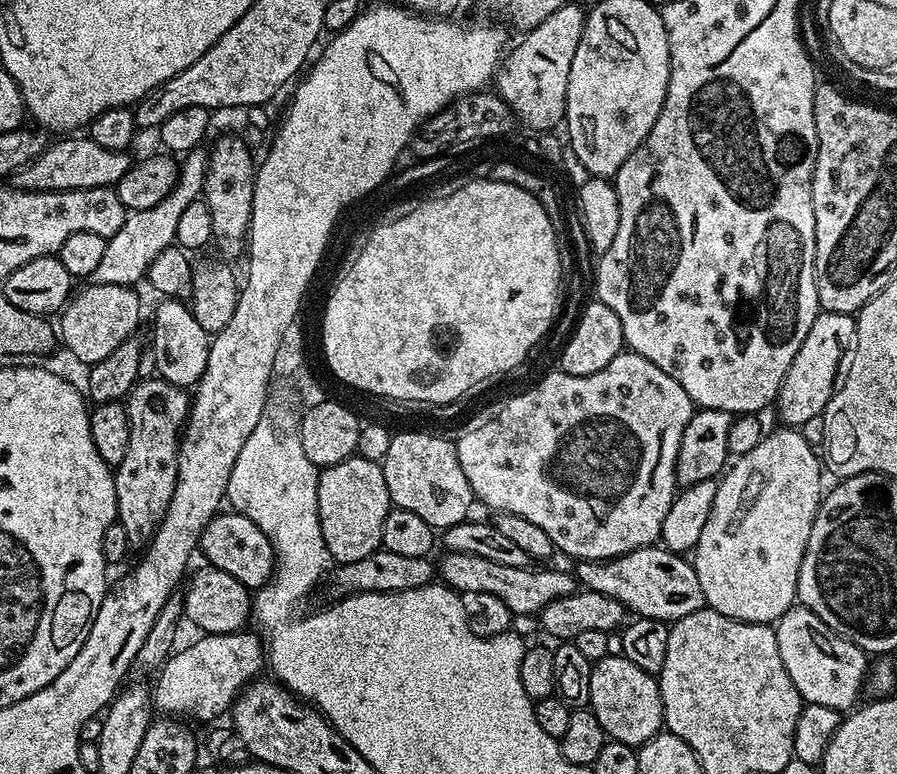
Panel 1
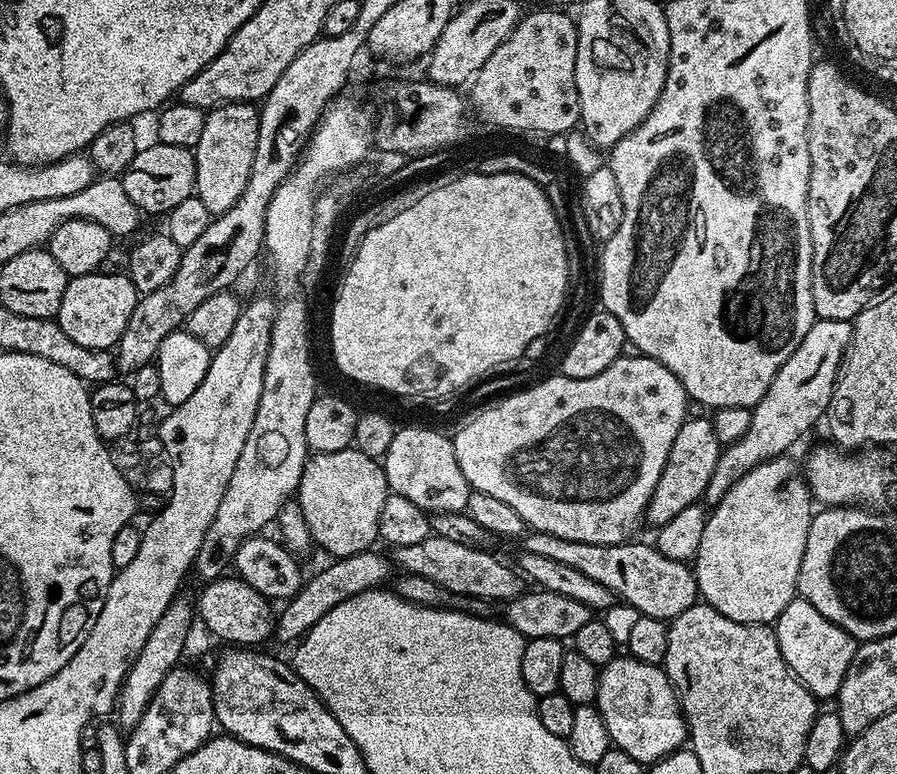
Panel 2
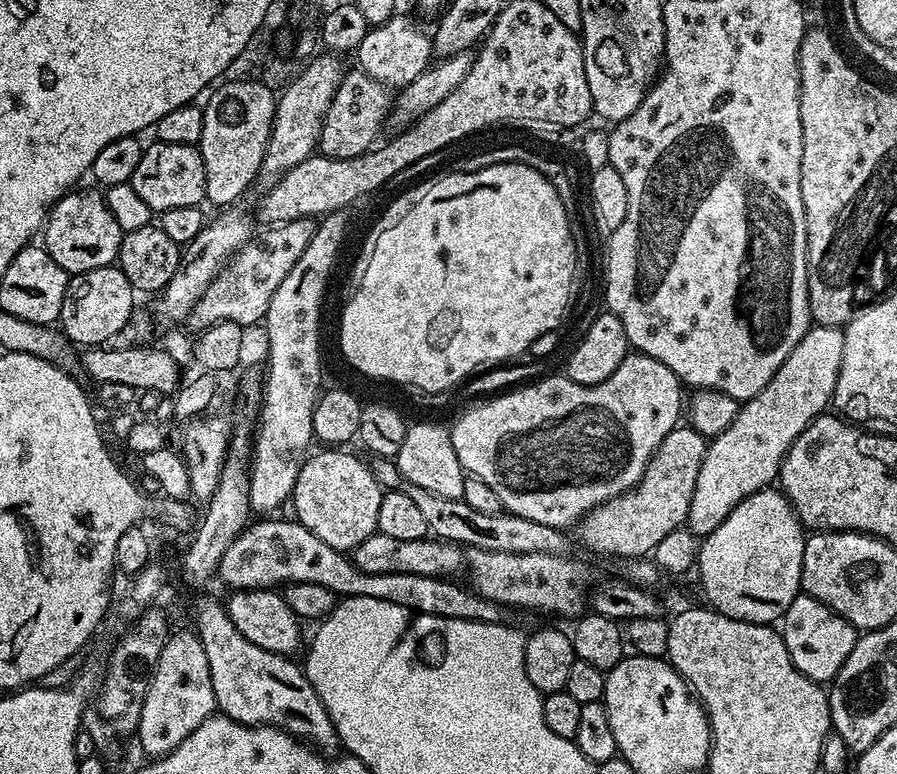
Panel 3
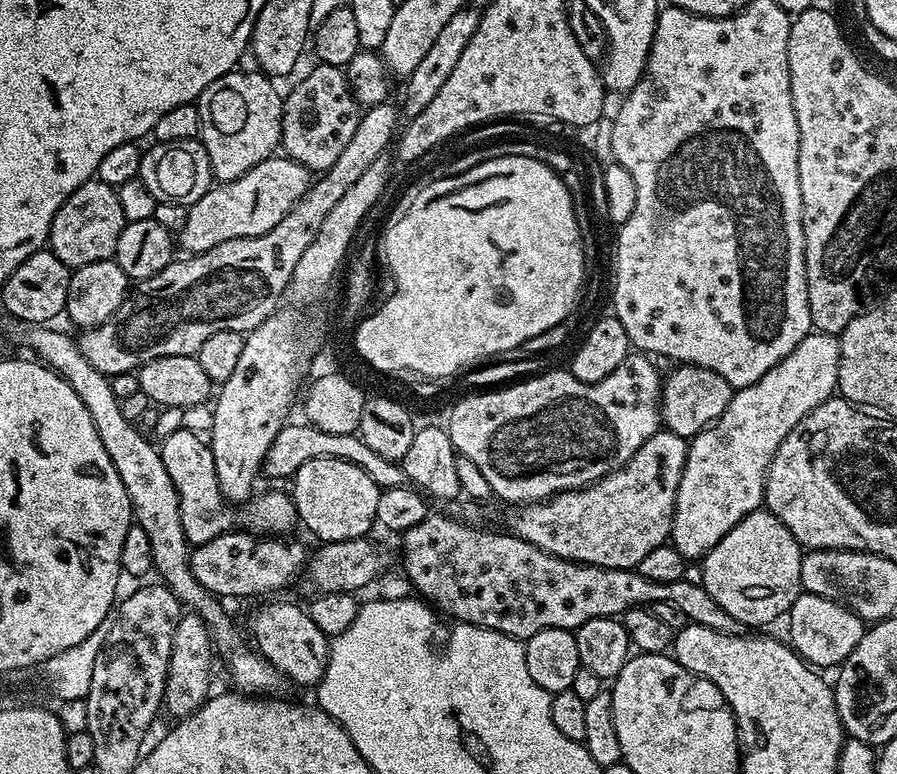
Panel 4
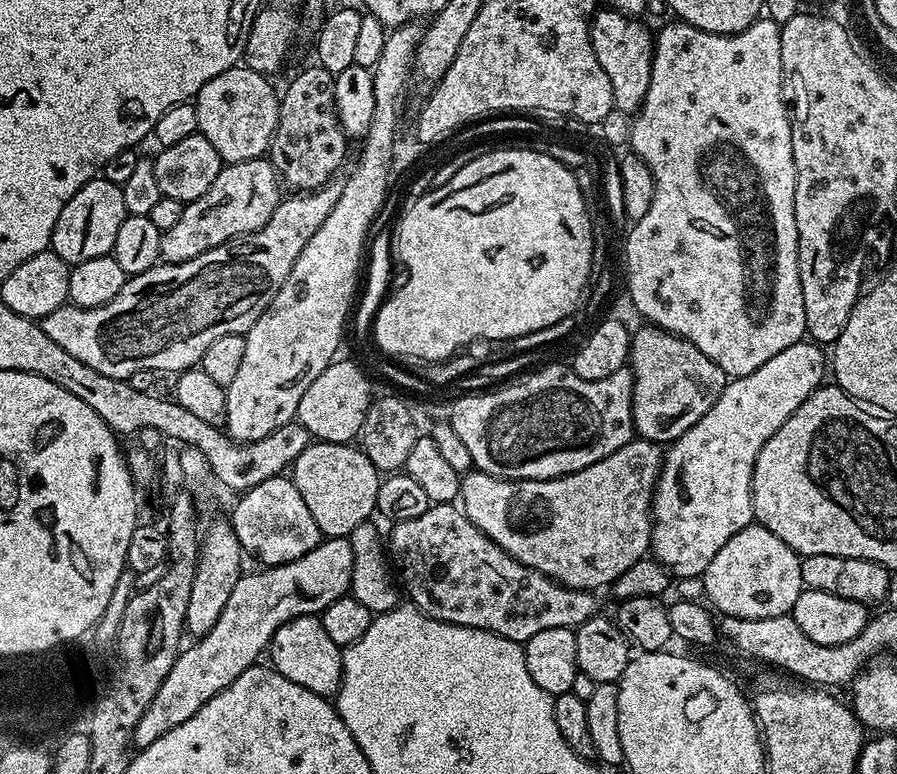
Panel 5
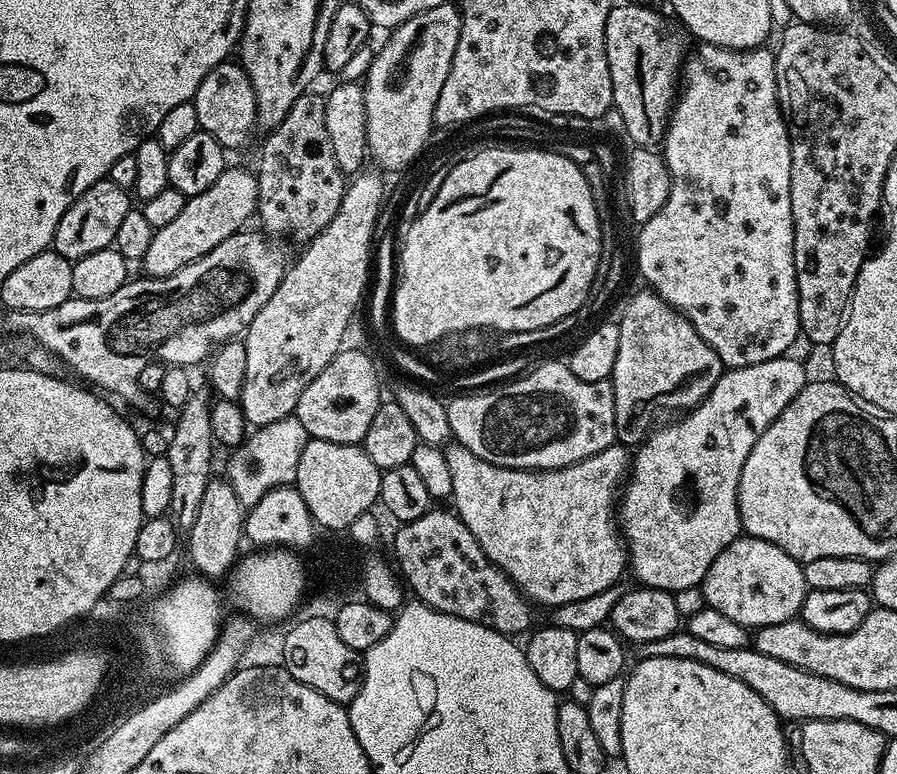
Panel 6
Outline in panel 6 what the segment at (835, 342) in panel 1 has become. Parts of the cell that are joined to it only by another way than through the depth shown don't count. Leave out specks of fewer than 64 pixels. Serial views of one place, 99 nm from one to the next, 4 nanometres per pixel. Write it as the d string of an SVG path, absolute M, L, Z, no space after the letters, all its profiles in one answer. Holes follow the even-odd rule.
M785 354L775 356L774 359L766 362L758 362L754 366L727 369L718 378L718 382L714 382L710 394L701 404L697 404L695 408L685 411L681 415L684 416L681 420L676 420L673 424L668 424L665 428L658 429L657 432L655 430L649 431L645 435L644 443L635 449L630 460L630 471L618 501L618 527L623 539L626 541L630 572L633 572L640 579L637 581L643 587L666 590L674 594L678 590L703 585L704 576L710 570L714 558L718 558L718 554L722 554L722 550L726 550L726 546L730 546L730 542L734 542L742 535L740 511L738 510L738 482L742 478L742 466L746 466L746 458L750 458L750 450L754 450L754 442L758 442L758 438L762 438L762 434L768 429L770 422L774 422L774 418L778 418L778 414L782 414L782 410L786 410L789 402L804 389L804 385L810 379L810 373L798 361L791 360L790 357L791 355Z

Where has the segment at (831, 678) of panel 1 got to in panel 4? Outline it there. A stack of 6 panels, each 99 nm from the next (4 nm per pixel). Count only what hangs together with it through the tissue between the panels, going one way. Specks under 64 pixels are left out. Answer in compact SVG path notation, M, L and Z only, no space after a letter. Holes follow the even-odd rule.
M801 591L800 596L786 613L788 636L791 647L807 663L817 670L835 669L842 665L851 651L865 634L866 624L858 614L854 614L845 604L822 598L813 592Z

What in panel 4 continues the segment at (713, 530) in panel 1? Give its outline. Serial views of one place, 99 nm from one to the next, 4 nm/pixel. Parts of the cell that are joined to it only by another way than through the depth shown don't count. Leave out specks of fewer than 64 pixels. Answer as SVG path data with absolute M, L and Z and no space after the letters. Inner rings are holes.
M751 512L703 557L704 589L726 614L738 618L745 626L768 624L788 613L800 596L801 555L794 534L778 522L773 512Z

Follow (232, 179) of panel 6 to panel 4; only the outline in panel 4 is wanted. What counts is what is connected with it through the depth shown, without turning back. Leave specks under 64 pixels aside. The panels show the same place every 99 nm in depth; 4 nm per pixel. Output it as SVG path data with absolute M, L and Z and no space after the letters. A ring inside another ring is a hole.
M274 154L270 159L258 162L242 178L225 180L208 189L198 202L188 205L186 226L178 233L178 244L185 248L185 253L199 254L218 246L222 242L230 242L247 236L261 236L295 206L303 198L314 183L313 173L306 166L289 160L283 154Z

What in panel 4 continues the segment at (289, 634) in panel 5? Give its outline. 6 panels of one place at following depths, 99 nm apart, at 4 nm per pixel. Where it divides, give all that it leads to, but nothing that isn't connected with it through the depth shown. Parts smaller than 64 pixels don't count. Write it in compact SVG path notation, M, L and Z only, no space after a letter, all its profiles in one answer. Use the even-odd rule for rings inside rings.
M280 600L277 604L264 604L252 620L254 647L266 657L293 685L315 686L324 677L328 665L329 637L308 617L307 611L296 604ZM296 683L296 684L295 684Z

